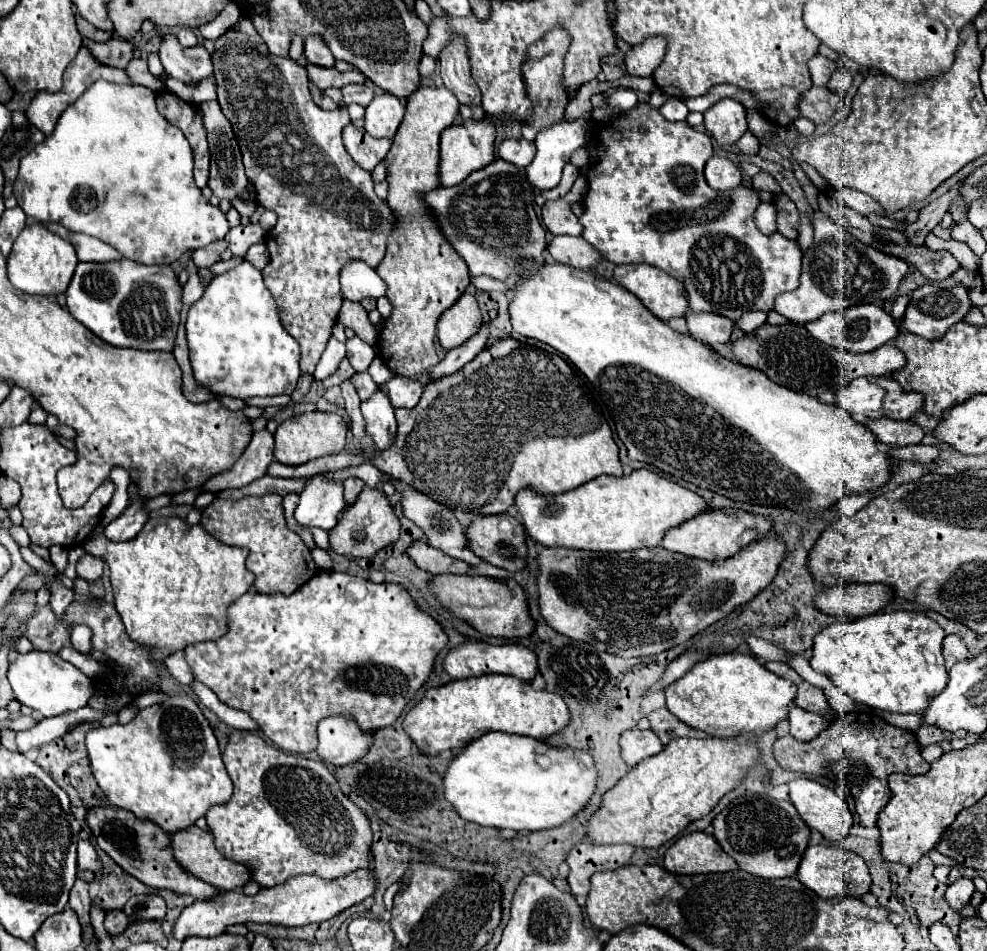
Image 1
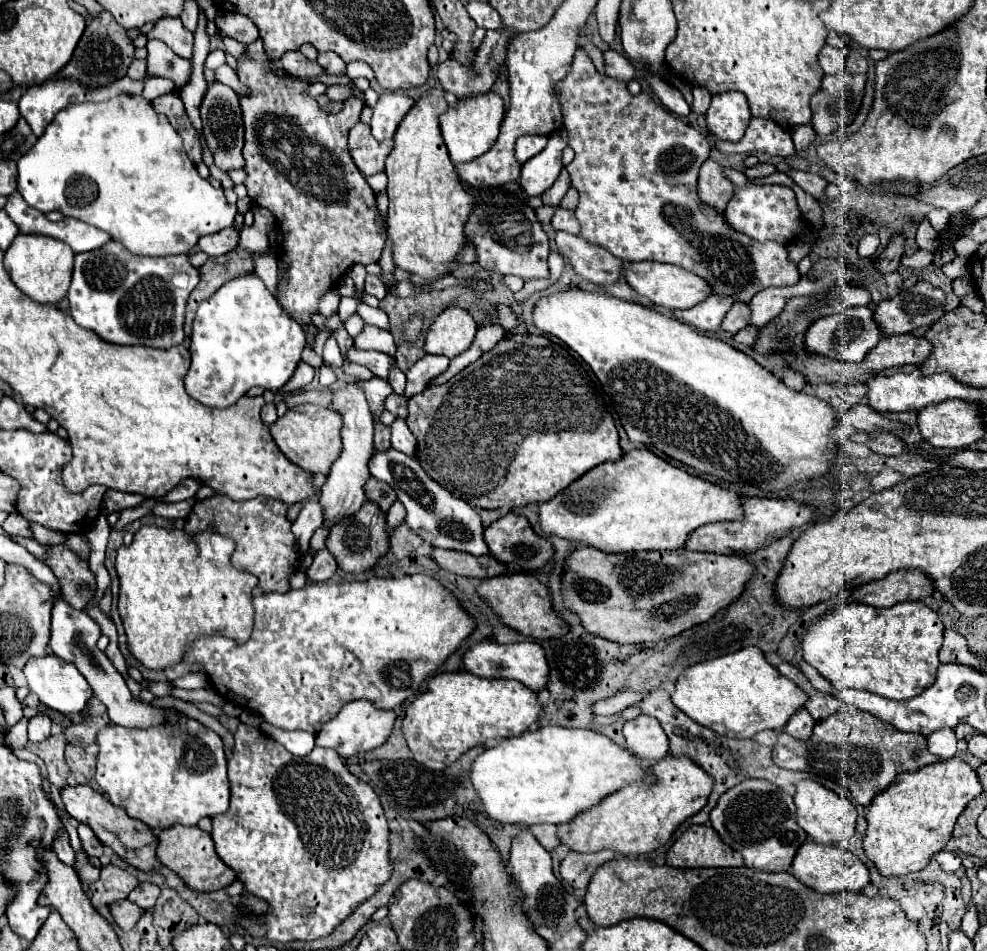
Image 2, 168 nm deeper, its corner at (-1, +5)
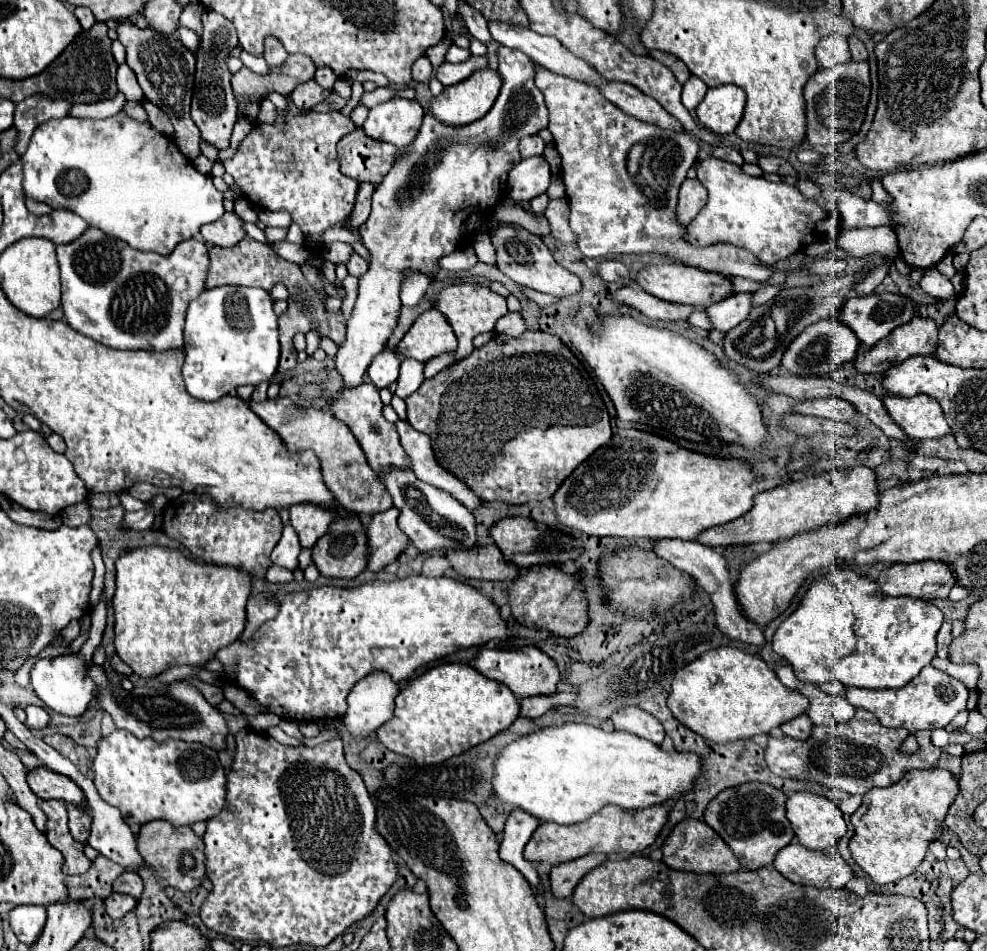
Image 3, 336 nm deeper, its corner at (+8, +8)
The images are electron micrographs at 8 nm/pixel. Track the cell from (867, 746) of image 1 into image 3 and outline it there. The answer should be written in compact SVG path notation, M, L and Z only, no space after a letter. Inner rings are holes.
M857 707L851 721L841 725L815 725L811 737L805 741L795 741L785 735L769 737L765 761L779 777L807 779L841 789L849 795L863 795L873 787L889 787L897 783L911 769L935 767L937 759L941 757L941 749L931 743L931 731L915 731L919 753L911 757L899 753L899 745L907 735L907 729L887 729L873 713Z

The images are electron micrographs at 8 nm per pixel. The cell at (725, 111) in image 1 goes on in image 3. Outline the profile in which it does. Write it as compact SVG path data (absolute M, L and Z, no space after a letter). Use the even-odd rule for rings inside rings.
M719 85L707 91L695 113L703 127L717 135L729 135L741 121L745 107L745 91L737 85Z

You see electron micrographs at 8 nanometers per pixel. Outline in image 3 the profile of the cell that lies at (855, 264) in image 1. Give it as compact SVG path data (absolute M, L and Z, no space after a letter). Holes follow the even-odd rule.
M735 293L727 299L721 299L707 307L707 315L713 321L713 327L719 331L731 331L735 329L753 309L753 293Z

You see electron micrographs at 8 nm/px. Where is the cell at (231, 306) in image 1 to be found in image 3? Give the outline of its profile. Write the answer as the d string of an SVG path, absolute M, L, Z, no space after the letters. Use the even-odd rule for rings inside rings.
M215 287L205 289L195 301L189 303L187 309L187 321L183 329L185 337L185 363L183 363L183 381L185 389L191 397L199 401L219 401L223 395L227 395L231 389L237 389L239 385L259 385L263 381L269 381L279 365L279 323L277 315L273 311L273 299L265 289L251 289L251 287Z

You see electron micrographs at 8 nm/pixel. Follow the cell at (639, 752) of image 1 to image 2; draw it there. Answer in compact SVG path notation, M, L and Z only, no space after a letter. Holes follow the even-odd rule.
M640 714L638 718L624 722L624 736L628 750L640 760L652 762L668 754L668 736L664 734L660 722L652 716Z

